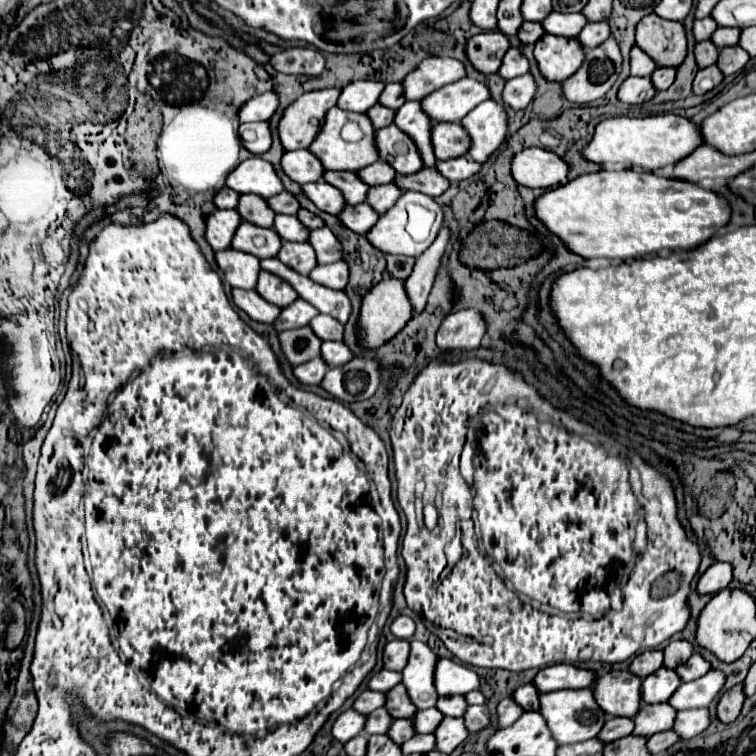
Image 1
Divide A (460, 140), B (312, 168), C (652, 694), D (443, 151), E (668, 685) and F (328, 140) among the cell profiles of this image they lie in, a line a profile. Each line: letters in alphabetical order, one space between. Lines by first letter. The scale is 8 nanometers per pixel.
A D
B
C E
F

